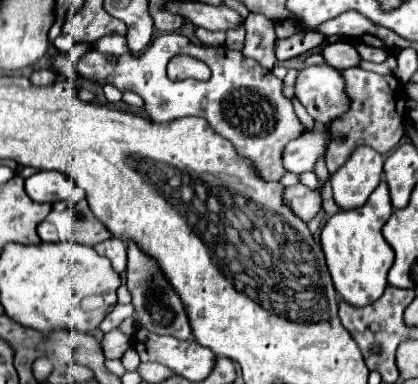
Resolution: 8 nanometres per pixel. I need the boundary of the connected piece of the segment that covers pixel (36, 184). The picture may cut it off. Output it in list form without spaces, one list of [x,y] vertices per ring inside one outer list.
[[[35,172],[25,180],[25,190],[33,202],[53,204],[65,200],[69,206],[75,206],[81,198],[85,198],[85,192],[61,172]]]

